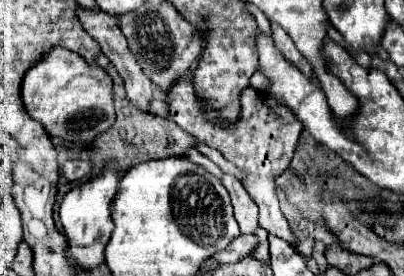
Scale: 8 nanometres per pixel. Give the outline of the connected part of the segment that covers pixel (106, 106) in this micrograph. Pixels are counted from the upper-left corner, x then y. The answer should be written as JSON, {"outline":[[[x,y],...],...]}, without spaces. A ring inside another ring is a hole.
{"outline":[[[52,47],[26,71],[22,99],[30,117],[40,121],[52,139],[90,143],[116,121],[110,75],[98,65],[88,65],[80,55],[64,47]]]}

